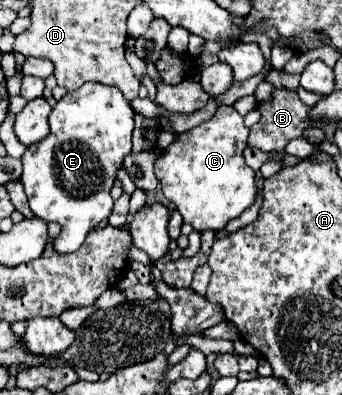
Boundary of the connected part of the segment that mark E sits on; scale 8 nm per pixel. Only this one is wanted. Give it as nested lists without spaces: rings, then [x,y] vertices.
[[[87,82],[75,92],[67,92],[49,114],[51,134],[39,144],[31,144],[23,154],[21,182],[29,206],[37,218],[61,224],[63,232],[55,240],[57,252],[75,252],[85,236],[113,212],[109,194],[123,156],[131,152],[133,108],[115,86]]]

